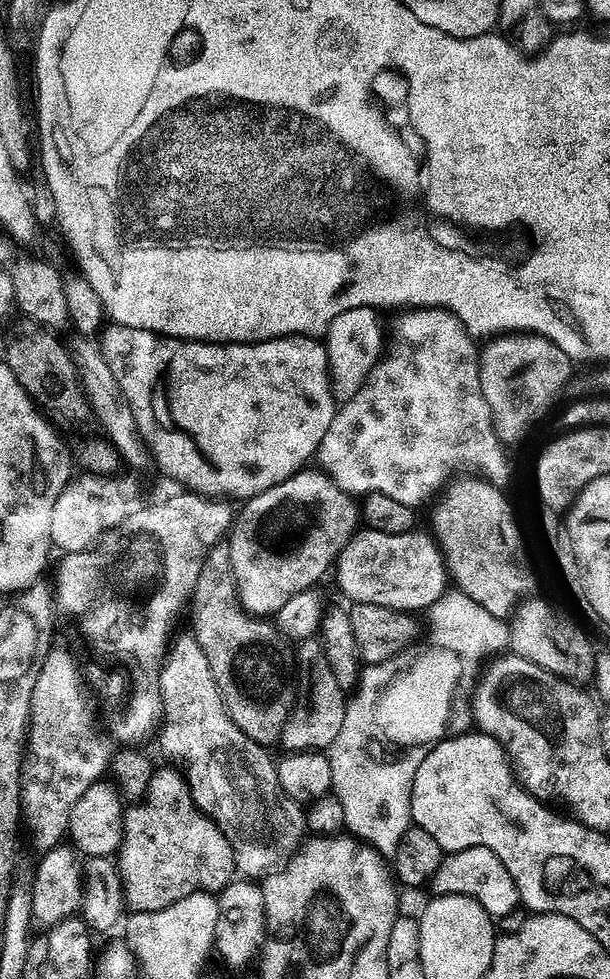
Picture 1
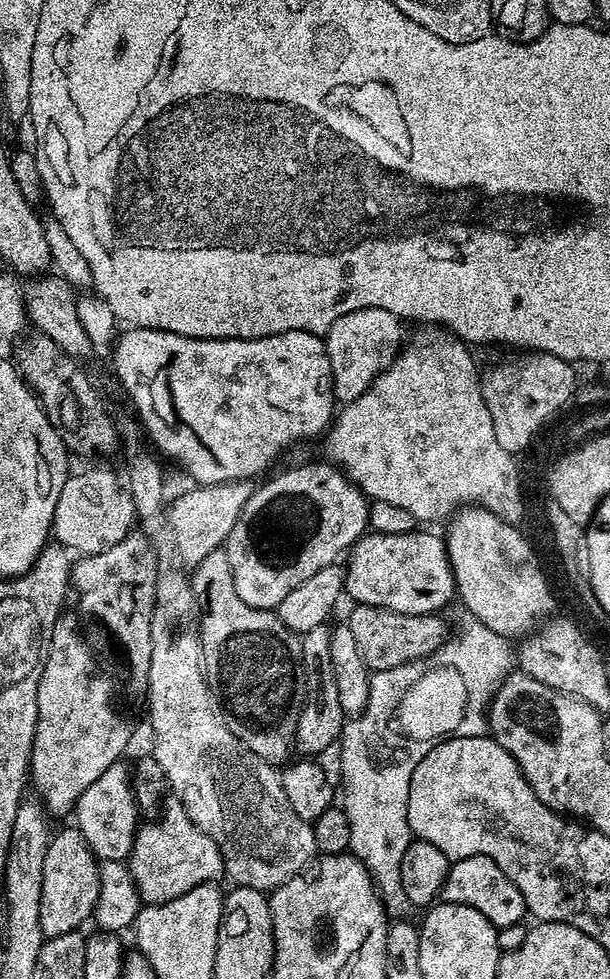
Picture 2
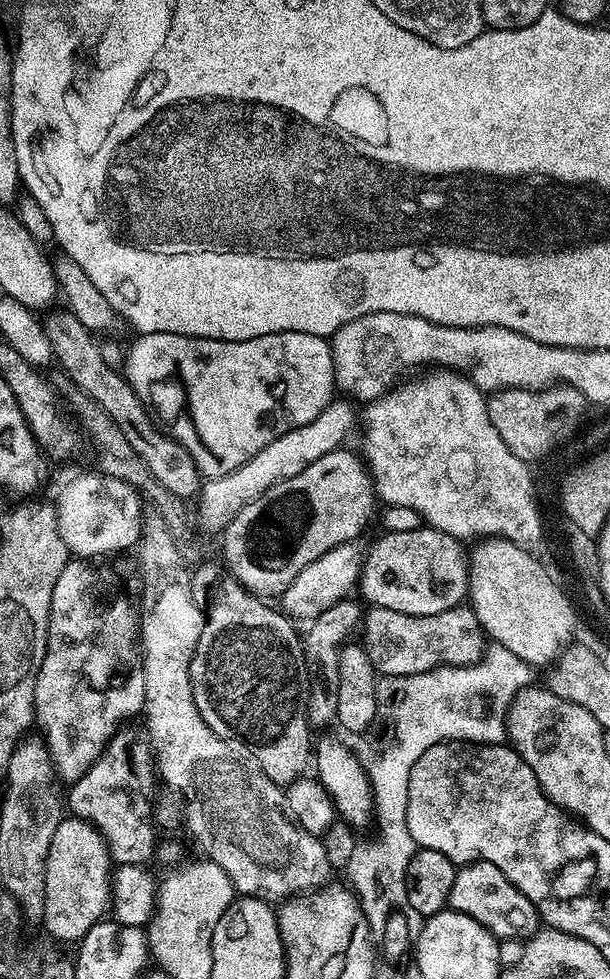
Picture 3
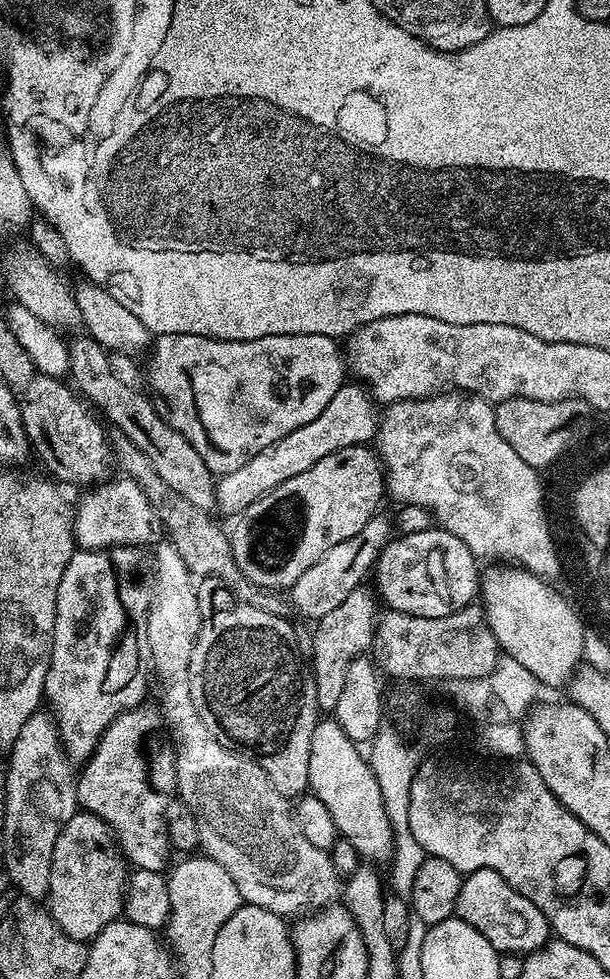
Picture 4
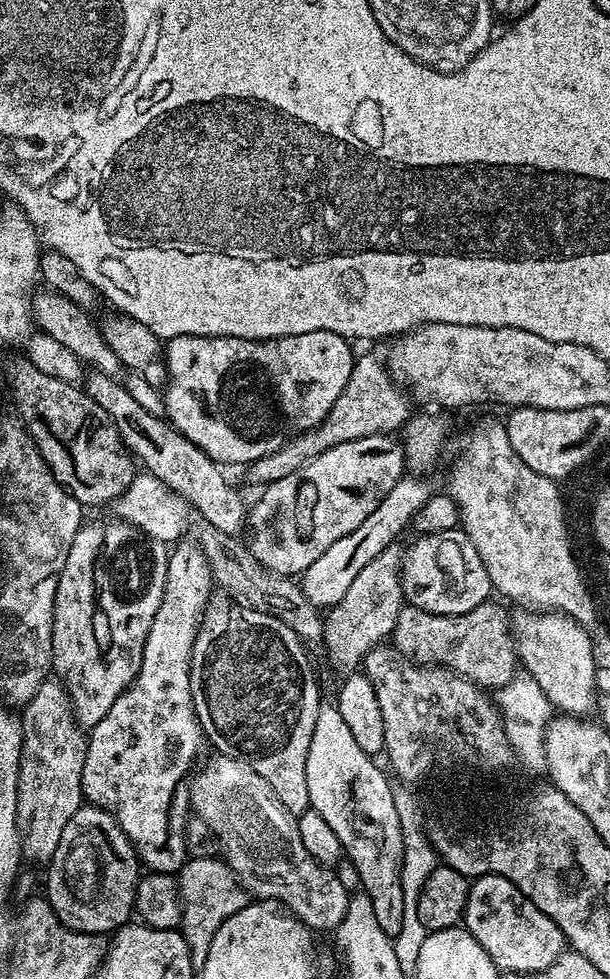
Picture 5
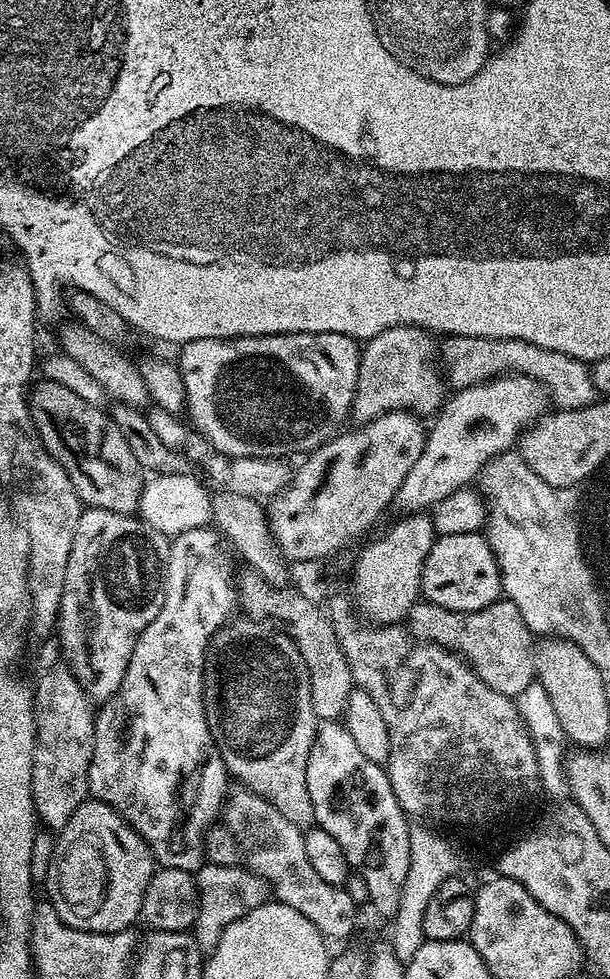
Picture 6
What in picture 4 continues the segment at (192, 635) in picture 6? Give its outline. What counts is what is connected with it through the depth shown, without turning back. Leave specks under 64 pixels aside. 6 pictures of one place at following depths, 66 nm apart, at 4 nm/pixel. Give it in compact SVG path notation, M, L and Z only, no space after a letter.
M145 702L126 710L118 718L114 718L110 722L110 726L102 734L102 738L96 743L96 750L88 757L86 763L83 765L84 769L79 769L76 778L76 802L83 811L94 814L98 818L102 818L102 822L106 822L106 826L111 830L112 835L116 838L116 843L120 845L120 854L124 857L125 861L132 868L141 868L142 870L154 870L155 872L164 872L169 867L168 852L170 853L170 845L168 841L168 824L165 820L169 801L173 799L174 793L177 791L176 787L176 762L174 759L174 752L171 747L168 748L160 741L160 736L156 731L162 728L162 715L161 709L154 706L151 708L151 703Z

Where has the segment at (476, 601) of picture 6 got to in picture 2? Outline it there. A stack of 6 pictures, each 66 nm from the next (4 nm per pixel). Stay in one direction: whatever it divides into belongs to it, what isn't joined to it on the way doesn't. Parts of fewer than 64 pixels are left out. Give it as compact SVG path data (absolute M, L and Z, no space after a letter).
M369 531L347 553L344 589L352 602L388 607L408 615L439 613L457 591L445 541L432 532Z

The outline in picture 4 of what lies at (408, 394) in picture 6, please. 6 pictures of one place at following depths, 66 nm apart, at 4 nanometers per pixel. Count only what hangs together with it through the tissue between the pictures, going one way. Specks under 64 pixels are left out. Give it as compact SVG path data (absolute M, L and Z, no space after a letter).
M346 382L330 398L326 410L314 418L314 422L306 422L306 426L298 426L298 430L290 430L286 438L274 442L274 446L266 446L262 454L250 458L246 466L238 466L232 475L232 484L236 484L236 492L216 492L216 500L224 500L224 508L228 508L225 517L232 518L236 514L232 508L239 508L244 500L251 500L252 496L262 498L270 490L282 486L290 478L302 474L314 466L314 462L322 462L326 454L334 454L338 450L346 450L355 444L367 445L375 441L378 427L378 404L370 395L367 387L360 382Z

